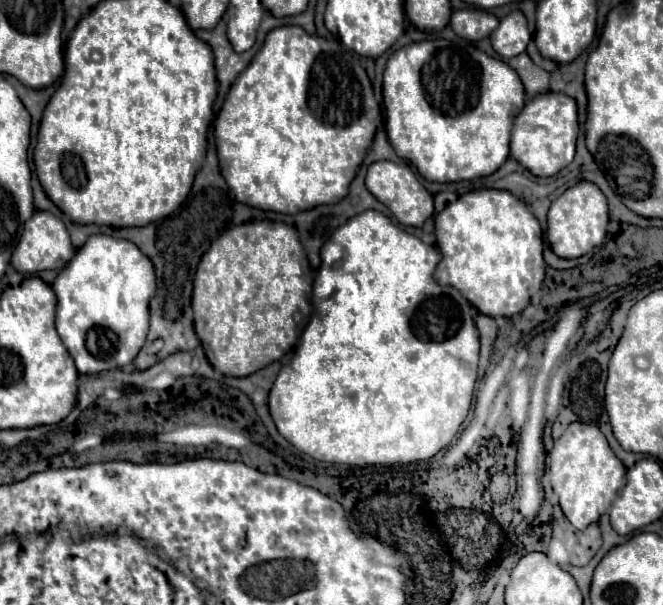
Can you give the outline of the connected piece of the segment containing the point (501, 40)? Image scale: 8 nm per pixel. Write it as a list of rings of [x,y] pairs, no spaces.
[[[512,11],[500,21],[498,29],[492,31],[490,41],[494,51],[506,59],[520,55],[522,51],[526,51],[526,45],[530,41],[526,17],[520,11]]]

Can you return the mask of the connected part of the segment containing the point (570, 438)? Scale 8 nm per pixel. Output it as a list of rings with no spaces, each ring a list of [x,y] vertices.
[[[588,423],[568,425],[564,435],[554,443],[554,449],[548,457],[552,489],[560,497],[560,507],[564,515],[576,529],[586,529],[590,523],[596,523],[610,509],[612,501],[618,499],[620,491],[626,485],[628,469],[632,467],[624,467],[624,463],[614,455],[604,433],[596,425]]]

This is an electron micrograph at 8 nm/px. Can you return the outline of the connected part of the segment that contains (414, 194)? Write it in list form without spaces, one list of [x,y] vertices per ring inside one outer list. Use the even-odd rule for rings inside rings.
[[[376,161],[368,167],[368,175],[366,175],[366,189],[380,201],[384,203],[394,217],[408,227],[422,227],[424,221],[434,213],[434,203],[432,203],[432,195],[424,189],[424,185],[416,179],[416,175],[412,173],[412,169],[402,163],[392,163],[392,161]]]

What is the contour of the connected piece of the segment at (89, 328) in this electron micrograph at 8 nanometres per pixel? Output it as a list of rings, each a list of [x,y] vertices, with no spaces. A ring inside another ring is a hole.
[[[90,235],[52,283],[58,297],[56,329],[80,373],[118,369],[138,355],[148,333],[148,303],[156,293],[152,261],[126,239]]]

